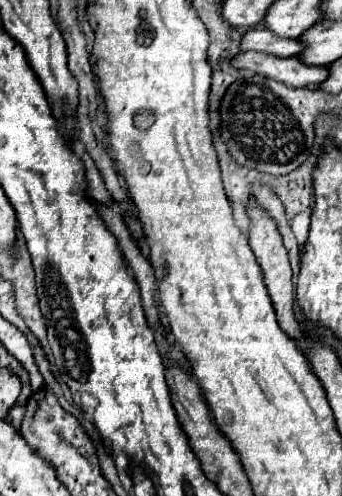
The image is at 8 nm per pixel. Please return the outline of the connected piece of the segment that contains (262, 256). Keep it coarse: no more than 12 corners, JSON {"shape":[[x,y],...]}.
{"shape":[[255,202],[249,246],[265,274],[279,326],[303,336],[293,316],[287,250],[275,222]]}

